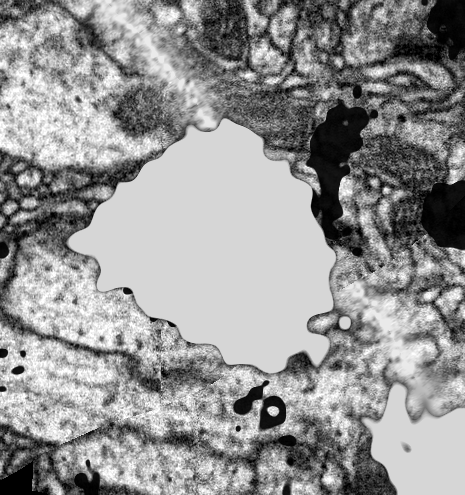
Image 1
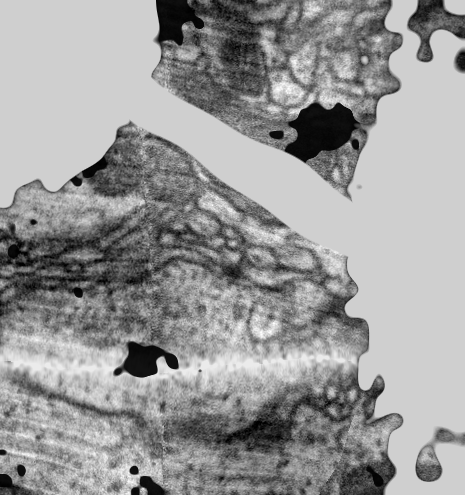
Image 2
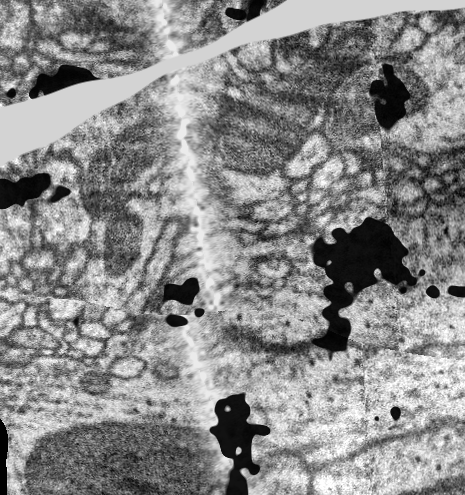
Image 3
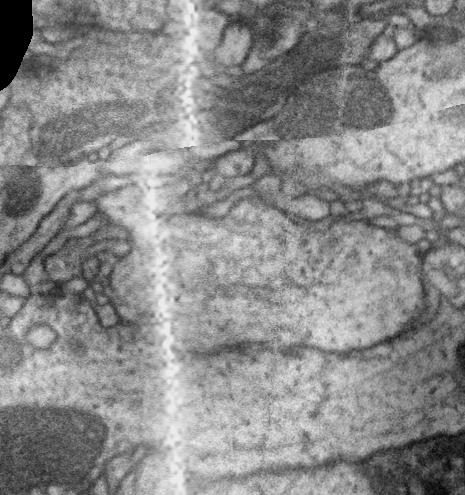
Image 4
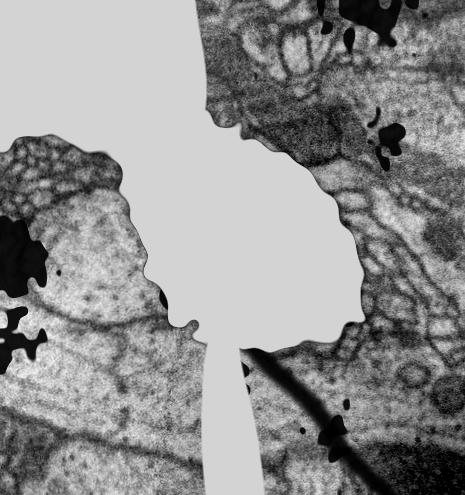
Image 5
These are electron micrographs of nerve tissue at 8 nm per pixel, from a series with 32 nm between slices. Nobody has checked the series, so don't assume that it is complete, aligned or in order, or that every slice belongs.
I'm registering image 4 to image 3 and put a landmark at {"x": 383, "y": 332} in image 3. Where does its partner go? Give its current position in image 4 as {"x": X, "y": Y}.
{"x": 262, "y": 330}

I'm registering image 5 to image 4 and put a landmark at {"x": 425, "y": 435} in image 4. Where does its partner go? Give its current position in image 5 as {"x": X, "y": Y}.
{"x": 0, "y": 402}

